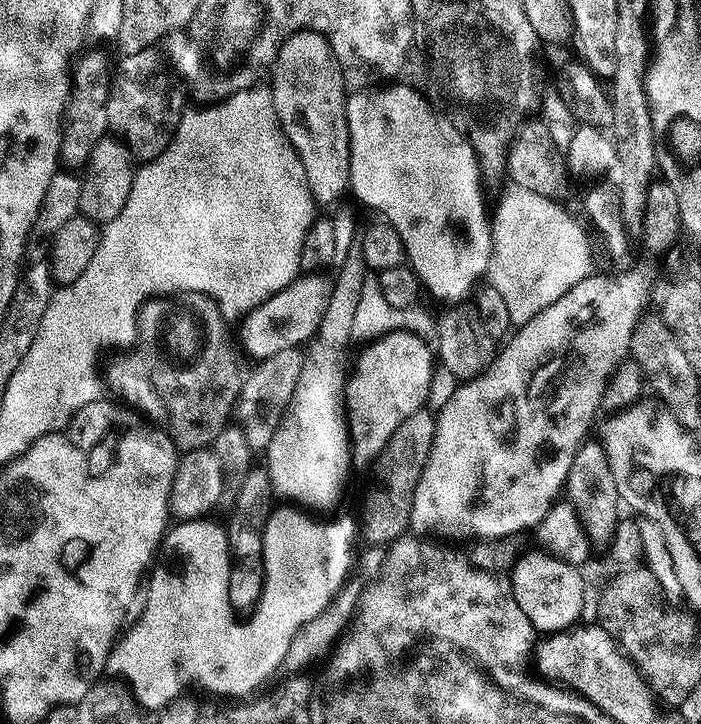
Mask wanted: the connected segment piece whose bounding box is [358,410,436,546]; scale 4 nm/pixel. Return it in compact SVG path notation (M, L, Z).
M421 410L415 412L414 414L410 414L410 418L406 418L402 422L402 426L398 426L394 430L394 434L390 434L390 438L388 441L382 445L379 449L380 453L376 456L376 465L372 468L372 485L368 488L368 493L364 496L364 501L360 504L360 528L358 524L358 532L364 535L364 540L368 544L381 544L381 546L387 546L392 543L392 541L397 540L399 536L405 535L409 531L411 522L412 522L412 499L414 498L414 490L418 486L418 478L422 474L422 470L426 466L426 458L430 454L430 450L432 449L432 436L436 432L436 416L433 415L431 411Z

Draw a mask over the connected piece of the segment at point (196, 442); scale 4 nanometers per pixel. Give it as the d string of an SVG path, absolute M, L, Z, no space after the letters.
M205 292L160 294L149 299L136 317L133 348L114 357L108 364L107 391L109 388L117 392L121 396L117 397L127 407L143 414L155 427L162 429L181 453L208 448L229 423L230 411L240 397L246 375L246 367L240 361L241 349L237 341L236 344L232 341L228 327L229 321L220 313L220 307Z

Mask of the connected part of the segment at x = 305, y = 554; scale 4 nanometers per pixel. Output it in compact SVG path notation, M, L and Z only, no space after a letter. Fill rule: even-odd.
M296 506L280 507L273 511L264 528L265 592L261 594L248 618L252 620L246 621L245 624L236 622L237 617L228 605L230 549L227 531L221 525L219 528L212 518L176 522L173 523L173 528L171 525L158 552L159 559L164 559L168 568L151 569L146 580L146 591L143 593L144 604L148 608L142 609L140 617L136 621L133 619L123 629L112 649L112 655L108 658L107 671L117 672L121 681L130 682L131 691L139 694L138 700L141 705L160 704L164 699L167 701L173 695L175 683L182 675L190 672L200 672L212 681L231 684L240 690L252 692L259 680L265 681L273 670L285 661L291 639L297 629L319 609L328 605L341 583L340 576L352 558L348 553L348 543L352 540L352 532L354 536L353 525L351 528L348 524L332 524L317 534L316 544L300 544L300 536L308 532L309 513Z

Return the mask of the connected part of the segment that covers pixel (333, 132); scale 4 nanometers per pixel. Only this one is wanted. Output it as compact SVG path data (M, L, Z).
M302 31L295 32L292 37L280 47L280 53L276 55L276 63L274 71L271 73L272 80L272 100L270 96L270 107L276 112L277 118L280 120L280 129L288 135L289 142L294 146L294 150L298 154L298 158L302 162L302 170L306 174L306 182L313 200L317 205L332 204L339 198L343 192L347 193L350 188L352 175L350 174L350 138L348 137L348 105L346 103L346 85L344 83L344 75L340 69L340 64L336 61L336 55L332 53L332 45L328 43L328 39L321 32Z

